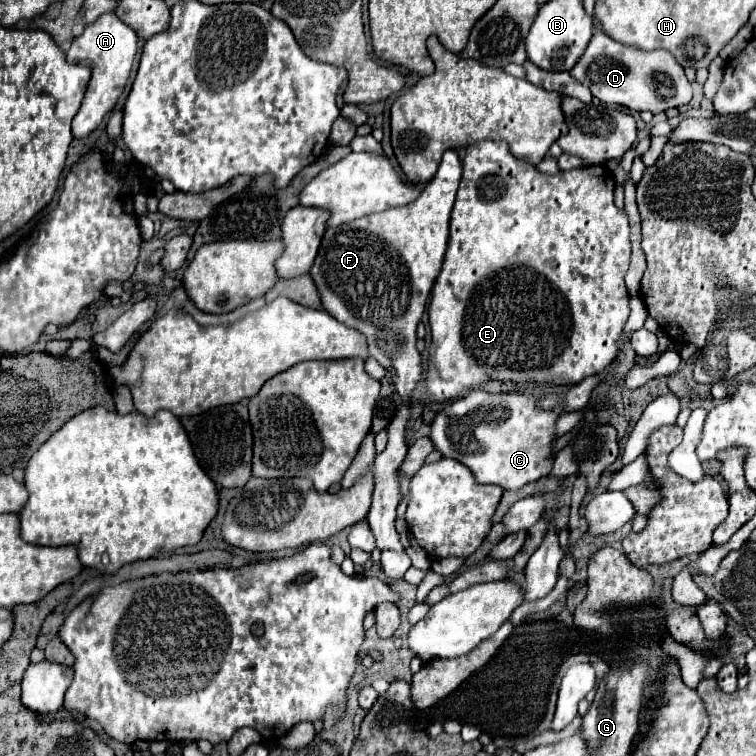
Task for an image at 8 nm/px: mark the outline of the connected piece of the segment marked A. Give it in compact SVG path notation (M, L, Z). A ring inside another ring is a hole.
M104 13L102 17L98 17L98 21L86 25L82 35L74 37L72 47L66 53L66 59L70 63L88 63L92 69L92 79L88 83L82 107L76 113L76 117L72 119L72 135L76 139L88 137L102 123L102 119L114 109L118 97L122 95L122 91L130 79L134 55L138 49L136 43L138 43L136 31L130 29L126 23L122 23L116 17L116 13Z

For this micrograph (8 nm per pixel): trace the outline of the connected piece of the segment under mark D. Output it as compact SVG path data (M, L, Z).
M596 29L584 55L570 73L574 79L590 87L592 95L602 103L624 105L632 111L650 111L656 115L670 107L680 107L692 99L692 87L684 75L684 69L666 49L640 51L626 47L600 29Z

